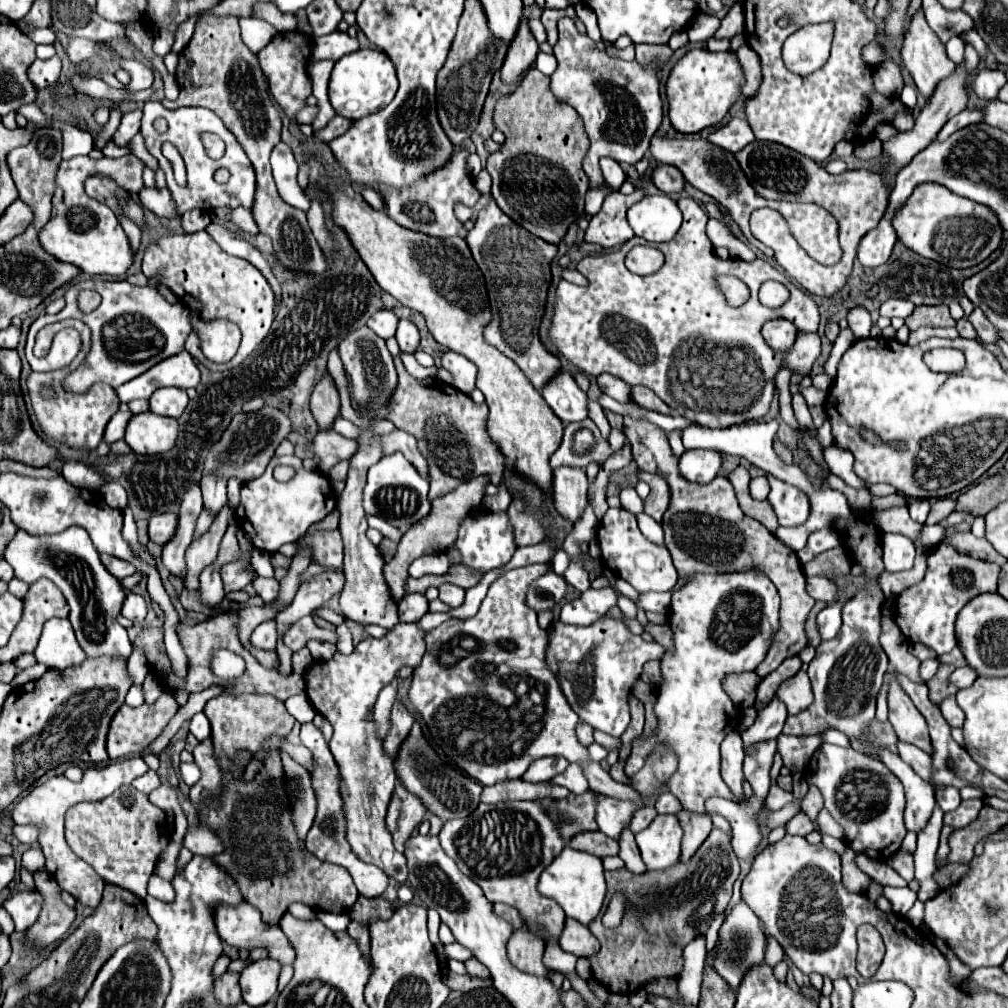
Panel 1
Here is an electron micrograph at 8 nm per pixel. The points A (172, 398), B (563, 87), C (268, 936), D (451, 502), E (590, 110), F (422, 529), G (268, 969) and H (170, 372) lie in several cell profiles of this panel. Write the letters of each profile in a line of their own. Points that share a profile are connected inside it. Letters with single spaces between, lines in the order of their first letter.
A
B E
C
D F
G
H

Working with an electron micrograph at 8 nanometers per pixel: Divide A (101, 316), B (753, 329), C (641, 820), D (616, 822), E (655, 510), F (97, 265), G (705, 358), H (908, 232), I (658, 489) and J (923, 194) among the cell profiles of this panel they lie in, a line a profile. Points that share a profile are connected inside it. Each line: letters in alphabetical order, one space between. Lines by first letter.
A
B G
C
D
E I
F
H J

